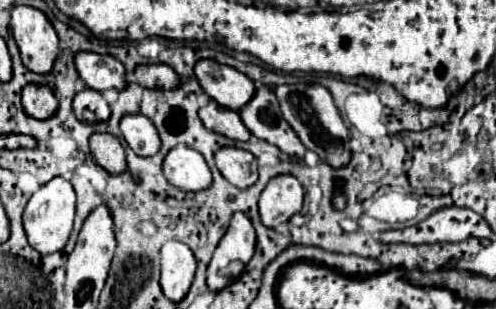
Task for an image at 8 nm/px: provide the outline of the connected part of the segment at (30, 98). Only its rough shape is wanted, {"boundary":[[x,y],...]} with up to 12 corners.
{"boundary":[[45,85],[23,91],[23,111],[33,119],[51,119],[59,107]]}

